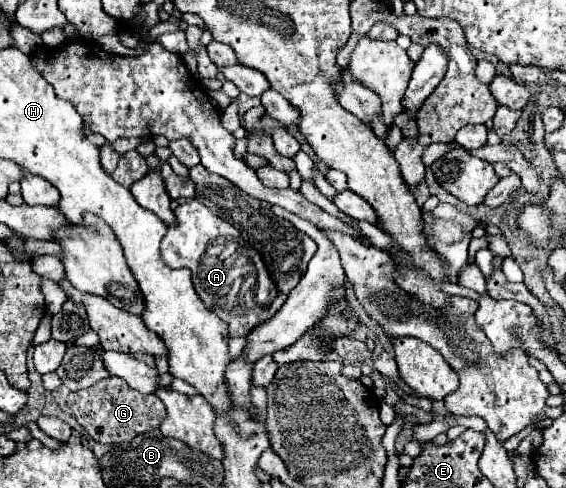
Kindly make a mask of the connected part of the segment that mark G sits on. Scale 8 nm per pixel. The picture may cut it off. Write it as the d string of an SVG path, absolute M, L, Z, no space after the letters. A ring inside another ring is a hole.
M106 377L88 389L70 393L66 405L70 407L76 421L98 443L128 443L136 435L158 429L162 419L166 417L166 409L158 397L154 399L154 395L142 395L134 391L120 377Z

